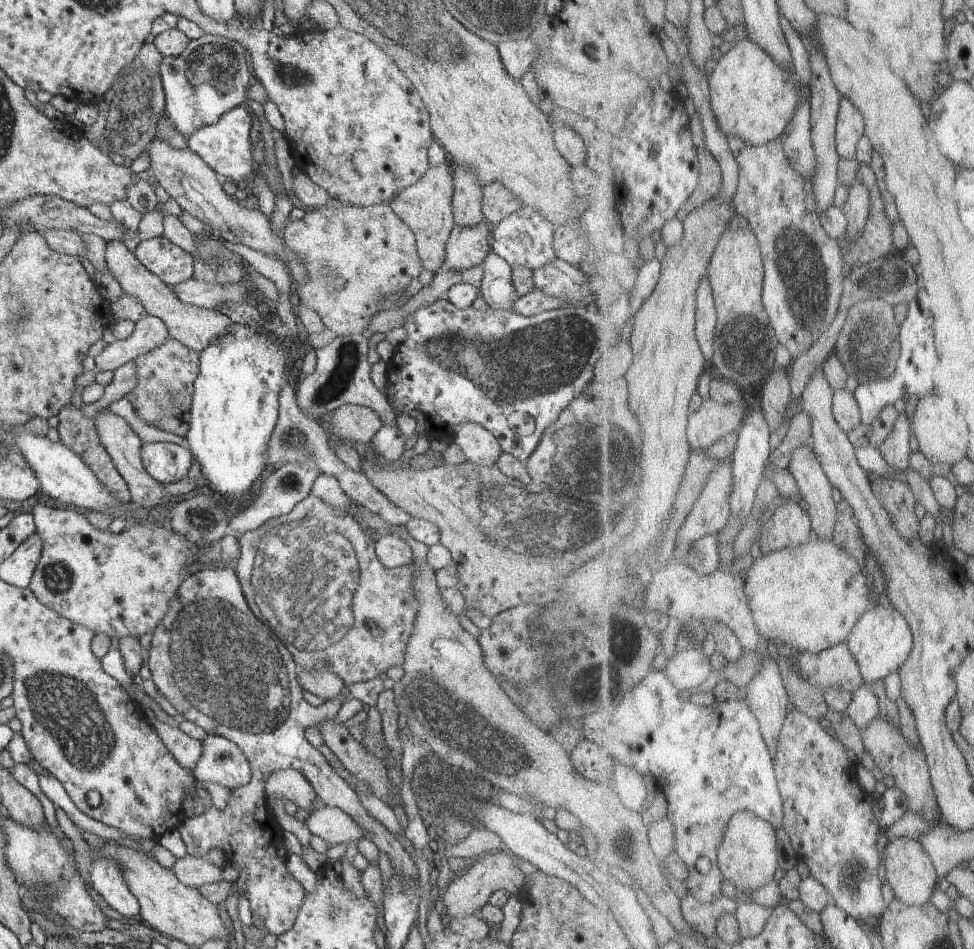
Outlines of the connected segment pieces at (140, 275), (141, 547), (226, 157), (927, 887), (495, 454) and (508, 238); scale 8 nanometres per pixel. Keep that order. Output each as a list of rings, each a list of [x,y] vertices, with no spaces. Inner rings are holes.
[[[120,240],[106,242],[101,254],[105,259],[108,271],[117,280],[121,290],[126,295],[138,299],[148,315],[160,318],[165,335],[168,337],[181,342],[191,351],[200,353],[214,337],[227,331],[227,326],[231,323],[228,317],[216,309],[183,303],[173,293],[170,286],[139,262],[137,256],[124,245],[124,242]]]
[[[37,501],[33,505],[32,514],[36,525],[36,533],[38,533],[43,540],[43,548],[41,550],[41,557],[37,564],[37,569],[35,570],[31,583],[28,586],[29,589],[44,606],[51,608],[54,612],[60,614],[60,616],[71,620],[75,625],[80,625],[91,630],[95,635],[108,634],[110,638],[119,638],[120,640],[124,637],[139,639],[140,636],[144,636],[144,634],[150,634],[150,632],[155,630],[158,623],[169,611],[170,601],[173,600],[175,594],[178,592],[181,582],[184,578],[187,578],[186,568],[190,568],[190,566],[194,566],[194,564],[204,565],[208,562],[211,562],[211,564],[206,568],[224,568],[221,566],[223,563],[234,564],[234,562],[238,562],[238,559],[240,558],[241,546],[239,545],[239,540],[236,536],[229,533],[224,535],[224,538],[217,540],[212,546],[210,546],[209,554],[207,554],[208,550],[203,550],[202,547],[190,542],[184,535],[177,533],[172,526],[166,527],[158,523],[150,523],[140,520],[140,522],[135,525],[127,525],[121,533],[113,533],[108,531],[108,529],[101,530],[95,528],[83,514],[80,514],[80,512],[77,512],[76,510],[72,510],[70,507],[48,506],[44,501]]]
[[[245,105],[233,108],[223,114],[217,123],[198,129],[187,138],[187,146],[196,151],[208,166],[211,166],[220,176],[230,178],[231,181],[241,185],[249,186],[252,180],[260,174],[259,166],[252,158],[252,145],[250,145],[250,119],[249,108]]]
[[[910,837],[899,838],[886,848],[884,862],[886,881],[894,885],[897,896],[908,905],[928,904],[939,890],[938,884],[942,876],[931,852],[922,841]]]
[[[476,422],[458,424],[458,428],[454,429],[454,443],[460,446],[470,463],[482,465],[488,470],[502,454],[496,438]]]
[[[525,208],[508,214],[491,230],[489,250],[504,258],[510,266],[526,266],[534,271],[557,259],[554,252],[554,226],[546,222],[536,210]]]

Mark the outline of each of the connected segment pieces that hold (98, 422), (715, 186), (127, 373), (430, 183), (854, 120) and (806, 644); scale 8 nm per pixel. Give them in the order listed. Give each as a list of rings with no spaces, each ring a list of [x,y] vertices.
[[[104,411],[98,413],[93,418],[93,422],[95,423],[98,438],[109,453],[116,470],[122,475],[124,482],[127,484],[130,500],[138,506],[156,506],[158,504],[169,506],[173,502],[172,497],[163,491],[161,483],[155,481],[146,472],[141,459],[141,438],[132,430],[126,419],[112,411]]]
[[[706,145],[704,148],[699,148],[699,153],[702,162],[700,187],[692,194],[690,201],[686,202],[686,205],[680,210],[679,219],[684,222],[692,212],[706,205],[706,202],[717,198],[724,188],[724,171],[718,158],[708,150]]]
[[[130,360],[113,371],[112,380],[105,386],[104,394],[100,402],[96,404],[96,410],[109,407],[113,402],[123,399],[128,392],[133,392],[137,385],[137,364]]]
[[[429,164],[424,176],[412,186],[402,189],[391,202],[391,209],[402,222],[414,233],[416,252],[423,264],[423,269],[439,273],[446,256],[446,242],[455,228],[452,214],[452,194],[454,194],[452,169],[450,164],[432,166]]]
[[[845,97],[840,112],[838,142],[843,159],[858,158],[858,146],[867,136],[866,116],[862,110]]]
[[[814,537],[812,542],[762,555],[754,560],[748,570],[747,592],[758,628],[772,642],[779,641],[800,652],[820,654],[825,650],[846,643],[854,629],[869,610],[874,608],[870,598],[867,574],[857,558],[849,550],[834,541],[822,541]]]

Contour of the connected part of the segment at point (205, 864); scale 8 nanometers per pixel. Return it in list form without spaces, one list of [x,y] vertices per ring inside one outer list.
[[[188,854],[176,859],[172,870],[184,884],[194,888],[229,877],[227,870],[214,865],[210,858],[203,859]]]

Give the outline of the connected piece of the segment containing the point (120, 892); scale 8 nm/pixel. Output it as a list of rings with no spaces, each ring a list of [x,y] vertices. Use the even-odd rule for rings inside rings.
[[[94,858],[91,883],[118,914],[132,918],[139,914],[139,902],[128,888],[119,866],[111,859]]]

